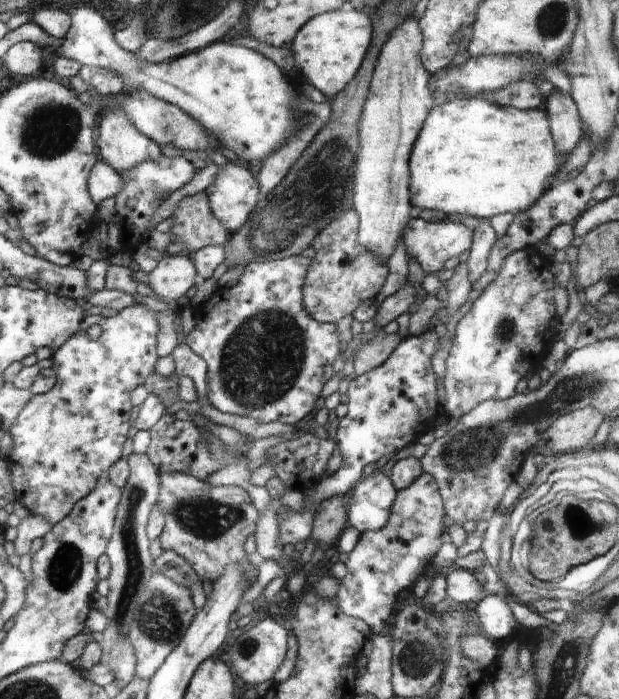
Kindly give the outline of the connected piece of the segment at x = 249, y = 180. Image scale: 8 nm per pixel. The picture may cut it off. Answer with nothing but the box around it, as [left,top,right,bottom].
[205,161,261,234]

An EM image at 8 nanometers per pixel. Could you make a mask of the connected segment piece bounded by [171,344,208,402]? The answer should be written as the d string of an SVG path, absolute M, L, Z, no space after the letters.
M178 344L175 351L171 353L174 359L176 374L186 376L194 382L199 400L207 402L207 381L208 372L206 362L197 356L186 344Z

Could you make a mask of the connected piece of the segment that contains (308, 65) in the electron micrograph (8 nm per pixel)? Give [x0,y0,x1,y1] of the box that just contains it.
[291,1,372,101]

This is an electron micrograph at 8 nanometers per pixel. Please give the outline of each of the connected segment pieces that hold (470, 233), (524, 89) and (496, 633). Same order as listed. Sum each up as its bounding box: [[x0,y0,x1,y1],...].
[[403,218,474,274],[475,79,544,109],[473,595,518,643]]

